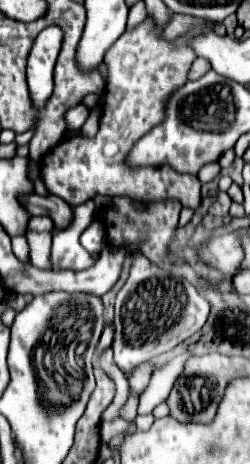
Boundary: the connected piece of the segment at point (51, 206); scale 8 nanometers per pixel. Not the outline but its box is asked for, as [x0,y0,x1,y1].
[19,192,73,230]

